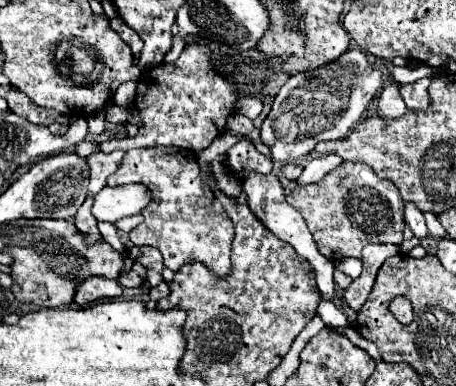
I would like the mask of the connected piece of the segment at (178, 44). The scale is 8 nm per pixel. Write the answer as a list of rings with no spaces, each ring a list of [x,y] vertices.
[[[180,36],[173,37],[173,47],[171,50],[166,54],[164,61],[165,63],[175,62],[177,58],[179,58],[181,52],[185,48],[185,41]]]

